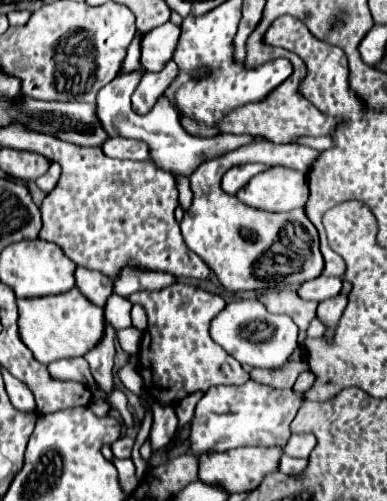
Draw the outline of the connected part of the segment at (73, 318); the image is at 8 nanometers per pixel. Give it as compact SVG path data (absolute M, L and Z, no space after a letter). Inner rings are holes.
M78 288L54 296L18 298L18 332L20 340L32 350L34 358L50 364L60 358L78 358L92 350L104 334L104 310L92 304Z

